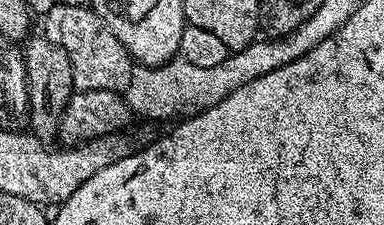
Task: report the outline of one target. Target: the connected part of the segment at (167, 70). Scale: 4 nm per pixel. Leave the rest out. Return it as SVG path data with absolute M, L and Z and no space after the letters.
M258 38L242 52L230 52L217 68L191 66L191 62L180 58L168 60L160 68L137 66L133 69L131 82L125 87L123 99L129 105L130 113L136 115L138 112L153 120L165 120L168 116L181 118L223 102L223 98L235 94L239 86L247 86L247 82L255 82L255 78L263 78L263 74L271 74L271 70L287 66L291 58L294 56L287 48L273 48L273 38Z

